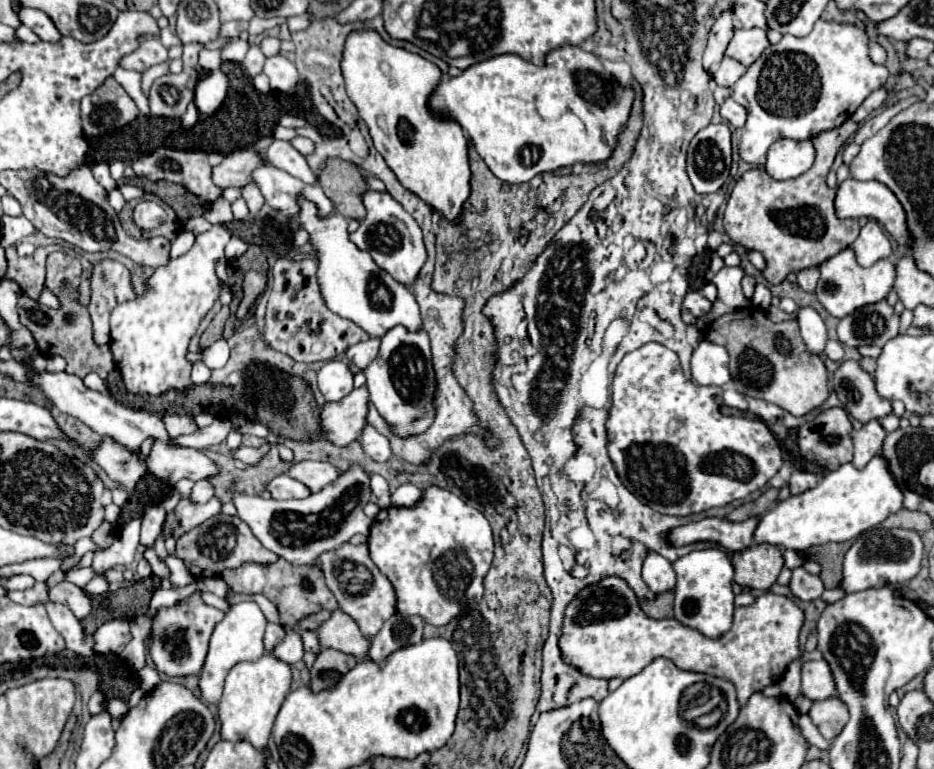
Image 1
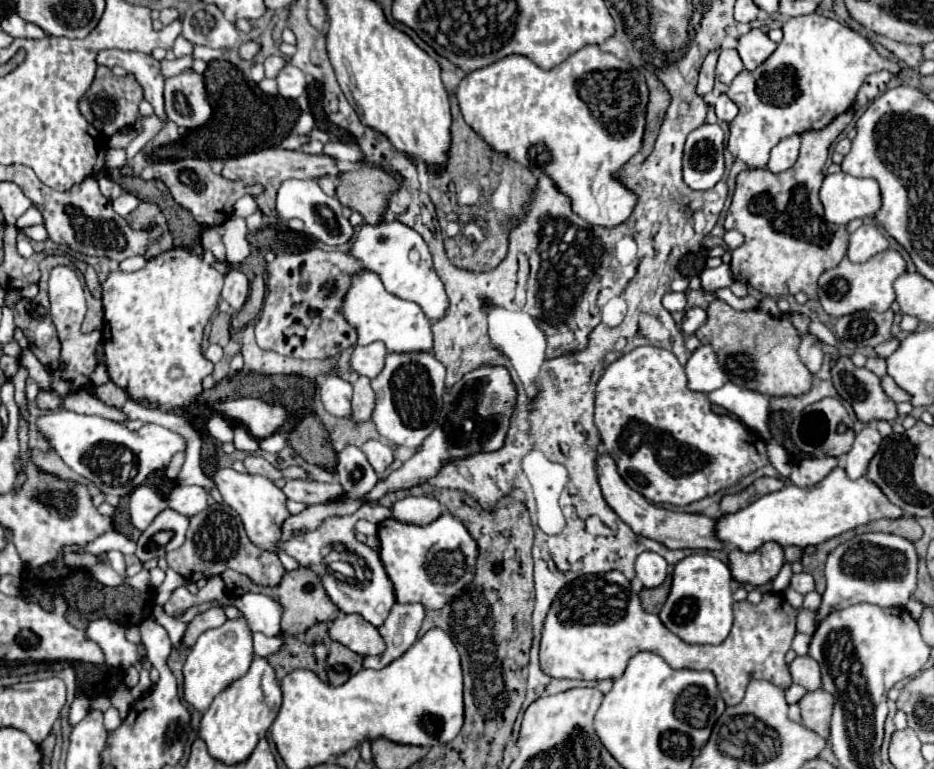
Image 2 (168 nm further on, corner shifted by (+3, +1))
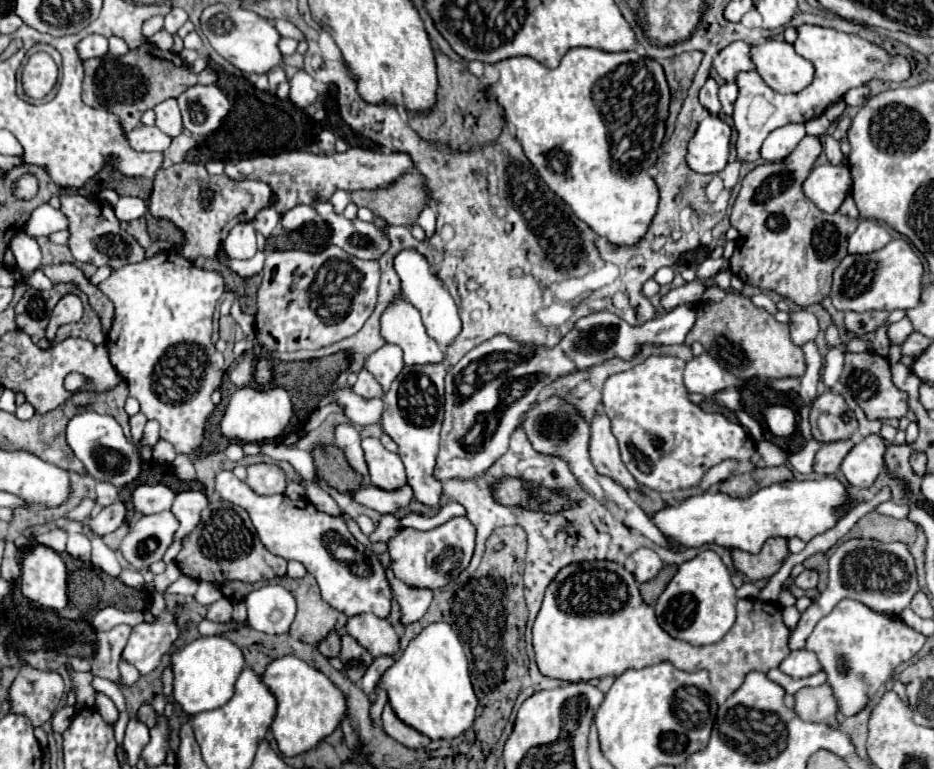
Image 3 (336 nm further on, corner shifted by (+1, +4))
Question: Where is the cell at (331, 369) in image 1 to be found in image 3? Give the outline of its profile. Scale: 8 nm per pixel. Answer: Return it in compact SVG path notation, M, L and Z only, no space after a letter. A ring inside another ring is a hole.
M350 389L334 391L332 395L328 395L324 399L324 405L332 403L332 401L338 401L344 407L344 415L356 425L380 423L380 417L384 411L384 401L380 397L364 399L364 397L358 397L356 393L352 393Z

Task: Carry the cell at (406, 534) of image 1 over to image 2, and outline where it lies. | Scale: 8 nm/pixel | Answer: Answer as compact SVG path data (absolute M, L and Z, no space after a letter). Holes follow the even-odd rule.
M450 512L440 514L434 522L424 526L388 518L378 524L378 540L382 566L394 584L400 604L418 602L428 610L440 610L452 600L448 588L466 588L474 580L478 544L472 540L468 528L464 528L464 522Z

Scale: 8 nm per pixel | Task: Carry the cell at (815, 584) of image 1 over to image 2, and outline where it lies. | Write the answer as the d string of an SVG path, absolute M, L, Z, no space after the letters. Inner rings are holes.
M800 572L800 574L792 574L792 580L790 580L790 586L800 592L800 594L808 594L814 590L814 580L810 574L806 572Z

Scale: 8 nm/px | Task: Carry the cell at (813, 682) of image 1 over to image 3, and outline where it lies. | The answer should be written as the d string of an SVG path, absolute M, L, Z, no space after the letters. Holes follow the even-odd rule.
M798 649L798 651L792 651L780 665L780 671L794 677L794 679L800 679L800 677L810 677L814 673L818 673L822 667L820 667L820 661L818 657L814 657L814 653L810 653L808 649Z

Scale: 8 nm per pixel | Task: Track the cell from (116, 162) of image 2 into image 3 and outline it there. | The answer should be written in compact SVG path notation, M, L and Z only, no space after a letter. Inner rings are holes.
M146 125L136 127L126 137L130 145L138 151L164 151L172 143L172 139L164 135L158 127L146 127Z

